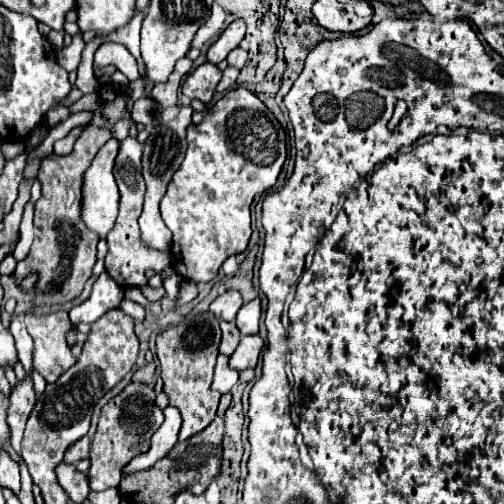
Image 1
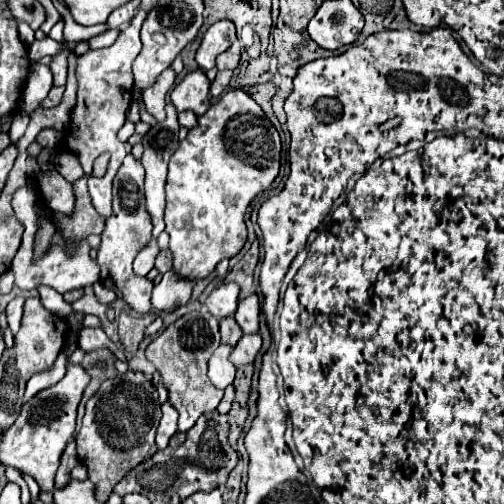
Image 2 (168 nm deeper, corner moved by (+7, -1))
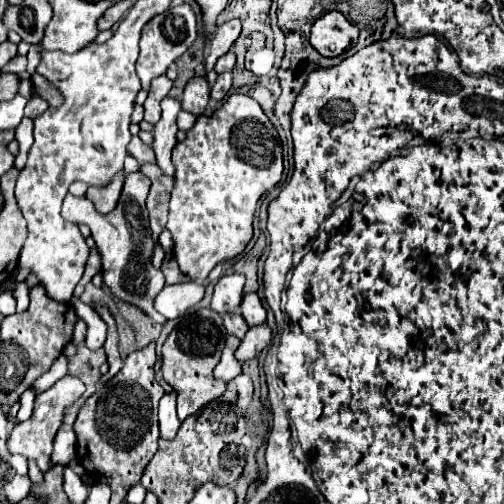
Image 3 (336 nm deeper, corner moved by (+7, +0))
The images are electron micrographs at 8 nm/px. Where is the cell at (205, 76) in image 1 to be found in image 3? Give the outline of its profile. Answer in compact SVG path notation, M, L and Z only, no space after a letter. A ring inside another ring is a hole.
M194 77L184 89L182 109L196 115L196 117L200 117L200 115L210 117L212 109L208 107L208 101L210 101L210 85L208 85L208 81L204 77Z

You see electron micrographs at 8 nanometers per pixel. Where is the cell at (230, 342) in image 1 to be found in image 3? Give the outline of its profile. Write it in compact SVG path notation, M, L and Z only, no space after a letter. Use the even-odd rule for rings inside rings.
M226 313L224 315L224 327L230 335L236 335L236 337L244 337L246 331L248 331L248 323L244 321L244 317L240 313Z

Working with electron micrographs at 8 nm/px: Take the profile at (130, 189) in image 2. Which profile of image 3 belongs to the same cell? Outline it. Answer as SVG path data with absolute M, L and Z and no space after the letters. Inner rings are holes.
M130 173L130 175L126 175L124 191L112 213L102 215L96 211L94 205L88 205L86 197L66 195L64 207L62 207L62 217L76 225L84 223L90 227L92 239L96 241L96 247L102 255L102 277L104 277L106 287L118 299L144 309L154 321L166 323L166 319L154 309L154 299L164 287L164 275L160 269L154 269L150 263L150 259L152 259L152 235L150 233L152 231L148 229L148 209L146 209L148 189L150 189L150 179L144 173ZM132 231L134 231L134 239L138 239L138 243L132 241ZM132 257L134 257L134 271L128 269Z

